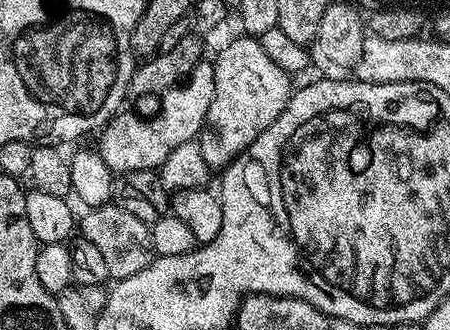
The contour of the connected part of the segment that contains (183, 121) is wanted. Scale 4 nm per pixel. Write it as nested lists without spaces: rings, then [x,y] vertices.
[[[202,60],[195,64],[184,82],[160,95],[161,111],[154,118],[145,119],[137,114],[118,112],[105,123],[99,134],[103,160],[117,174],[132,170],[157,170],[163,160],[175,152],[175,148],[194,141],[200,135],[207,120],[207,108],[211,108],[211,96],[215,96],[215,68],[212,61]]]

